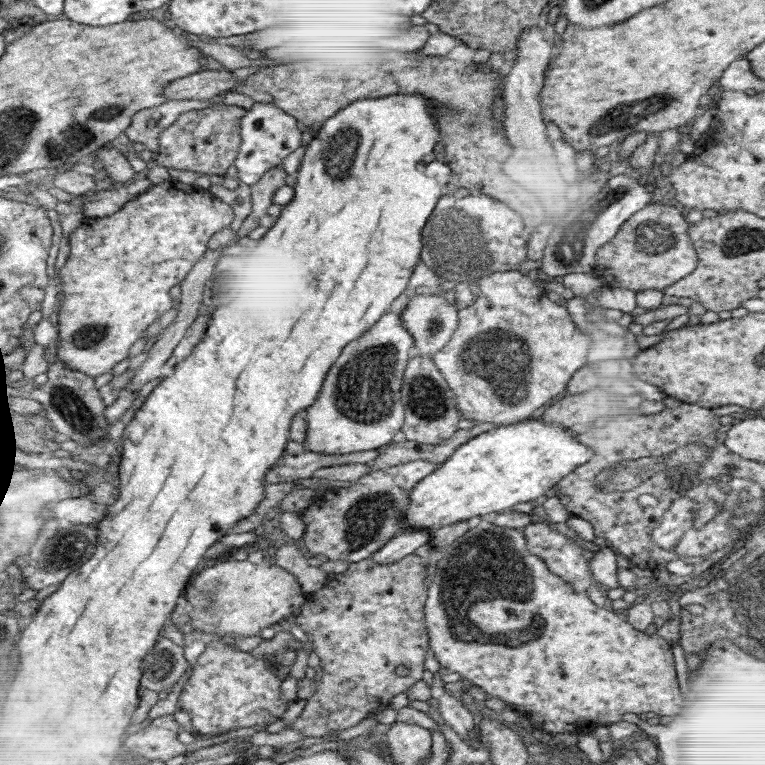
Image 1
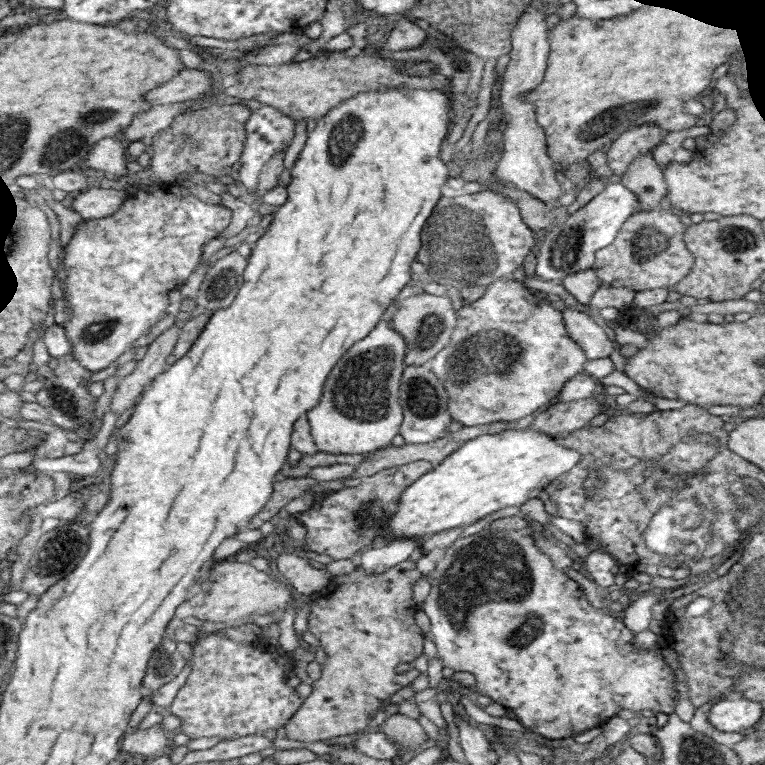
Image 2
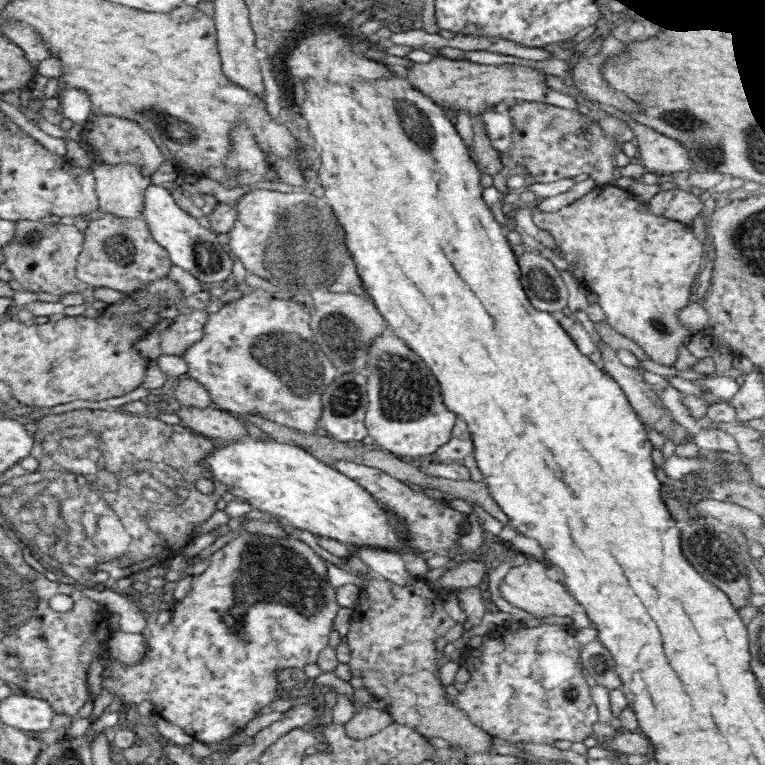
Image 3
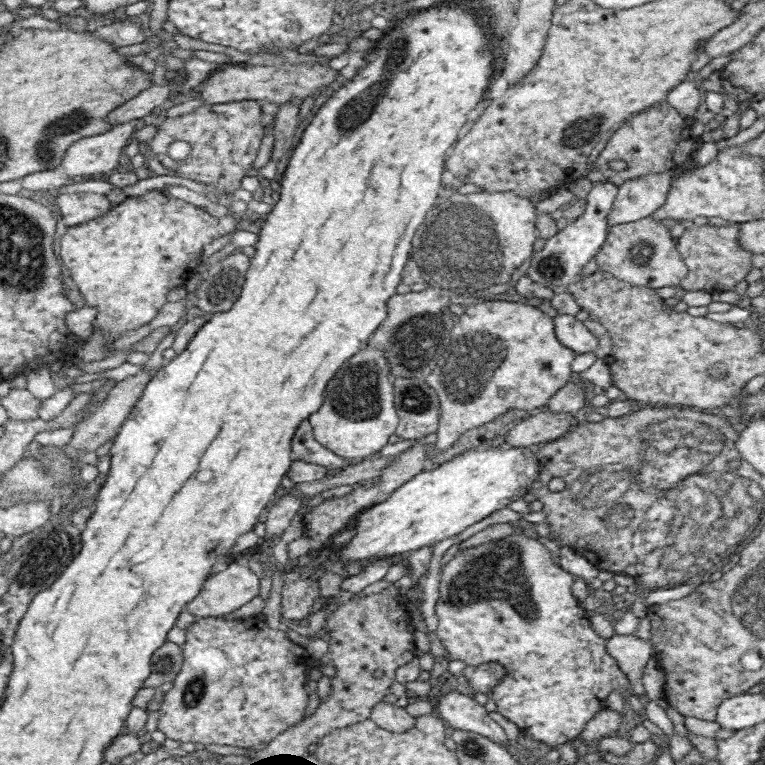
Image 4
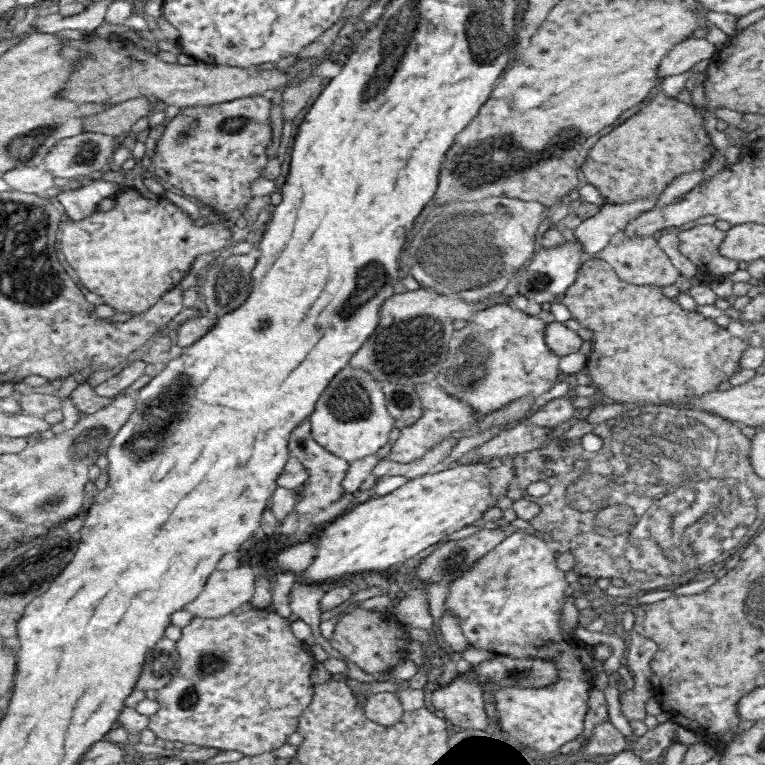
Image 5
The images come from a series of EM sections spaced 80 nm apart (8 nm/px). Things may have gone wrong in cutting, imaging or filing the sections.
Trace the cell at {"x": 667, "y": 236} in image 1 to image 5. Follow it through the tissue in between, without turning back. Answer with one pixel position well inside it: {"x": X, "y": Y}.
{"x": 636, "y": 260}

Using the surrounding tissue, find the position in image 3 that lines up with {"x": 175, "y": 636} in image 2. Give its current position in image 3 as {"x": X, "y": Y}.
{"x": 589, "y": 636}

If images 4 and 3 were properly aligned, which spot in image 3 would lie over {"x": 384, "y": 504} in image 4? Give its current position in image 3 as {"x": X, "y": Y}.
{"x": 380, "y": 504}

